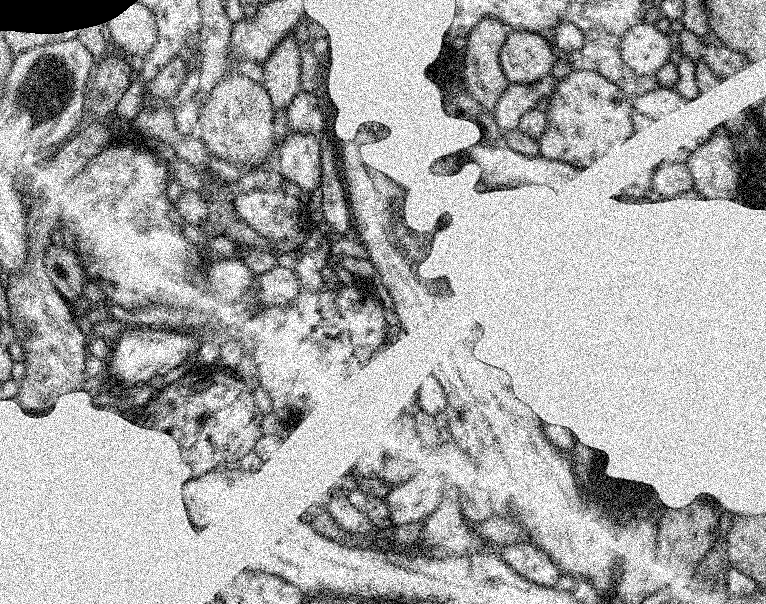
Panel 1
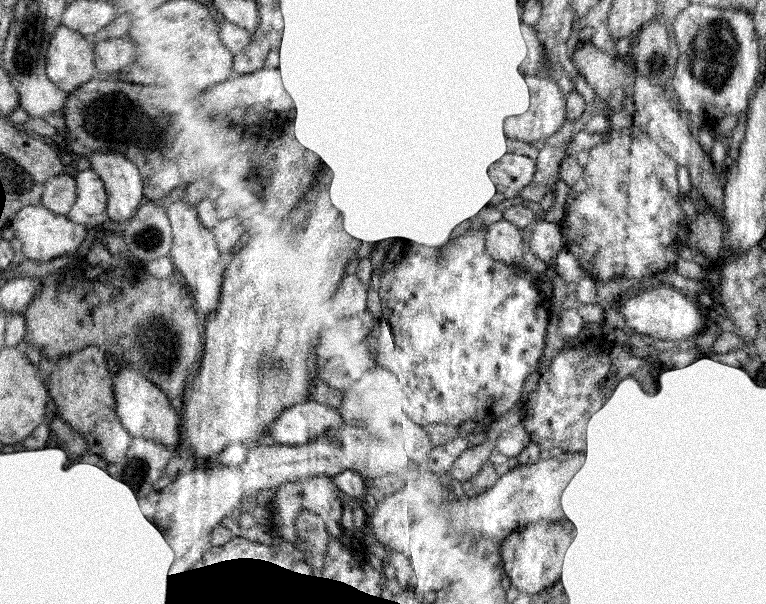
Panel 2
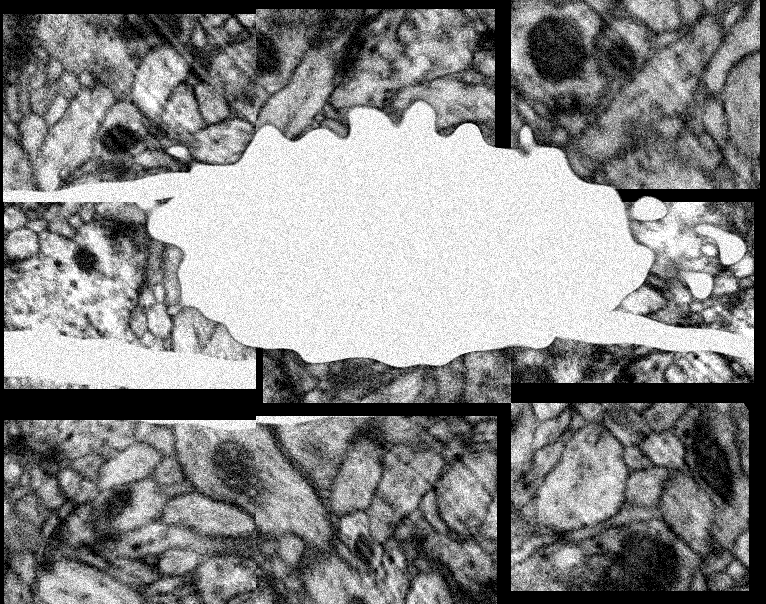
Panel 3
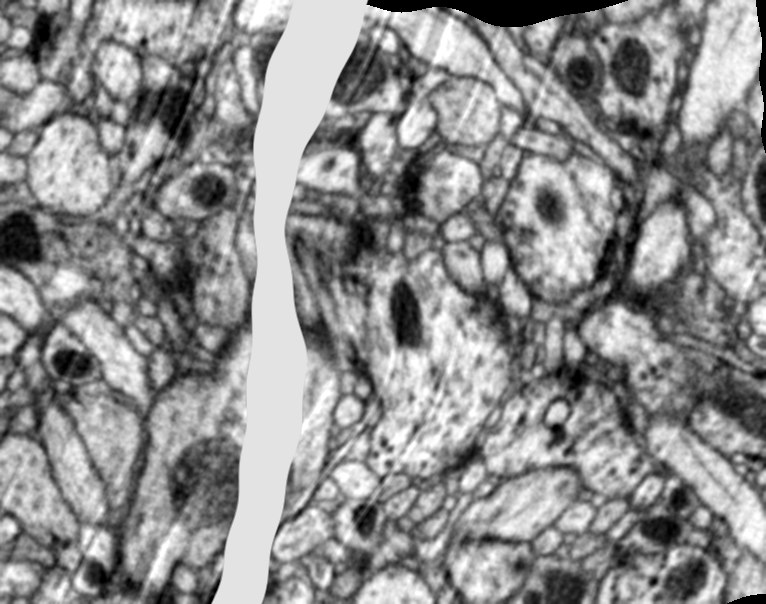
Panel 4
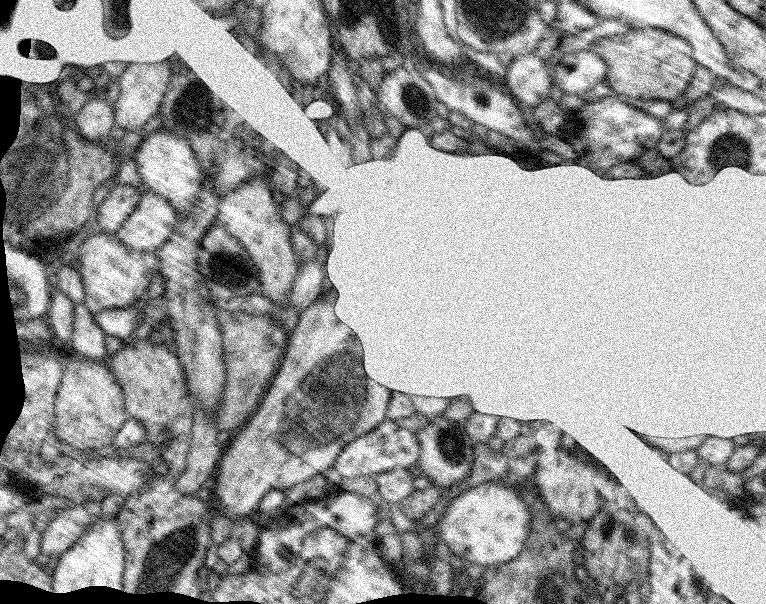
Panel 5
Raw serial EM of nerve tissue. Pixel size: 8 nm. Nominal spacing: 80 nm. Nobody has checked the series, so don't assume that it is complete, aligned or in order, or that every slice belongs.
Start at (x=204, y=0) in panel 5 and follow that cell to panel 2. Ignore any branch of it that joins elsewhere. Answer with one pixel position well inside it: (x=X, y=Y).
(x=111, y=56)

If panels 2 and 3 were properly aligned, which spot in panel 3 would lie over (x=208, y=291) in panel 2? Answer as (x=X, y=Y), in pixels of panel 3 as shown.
(x=42, y=181)

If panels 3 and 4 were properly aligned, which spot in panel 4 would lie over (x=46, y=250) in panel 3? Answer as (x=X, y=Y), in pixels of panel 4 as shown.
(x=437, y=281)

